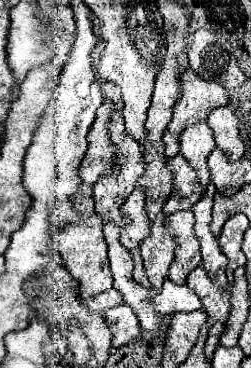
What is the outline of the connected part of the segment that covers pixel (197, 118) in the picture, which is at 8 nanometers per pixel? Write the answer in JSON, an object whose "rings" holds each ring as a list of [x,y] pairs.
{"rings":[[[192,68],[182,72],[180,80],[182,80],[184,94],[176,102],[172,122],[168,124],[168,128],[164,132],[164,144],[166,144],[168,158],[178,154],[176,140],[178,140],[182,128],[186,128],[188,124],[206,122],[206,118],[212,110],[230,104],[230,94],[218,82],[202,80]]]}

